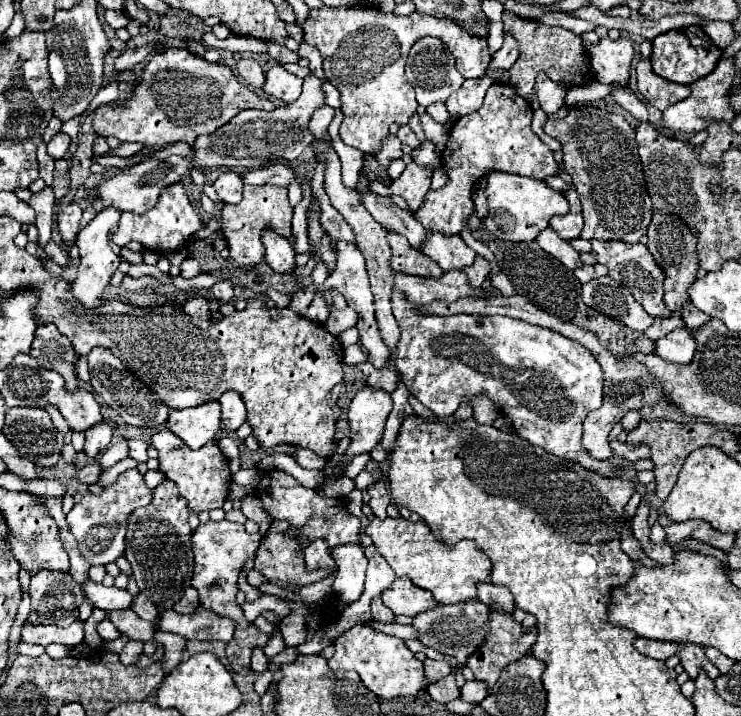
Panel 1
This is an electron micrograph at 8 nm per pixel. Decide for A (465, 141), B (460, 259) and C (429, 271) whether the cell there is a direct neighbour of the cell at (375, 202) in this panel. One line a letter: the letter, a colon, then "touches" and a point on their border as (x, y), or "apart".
A: touches (419, 222)
B: touches (426, 240)
C: touches (407, 240)

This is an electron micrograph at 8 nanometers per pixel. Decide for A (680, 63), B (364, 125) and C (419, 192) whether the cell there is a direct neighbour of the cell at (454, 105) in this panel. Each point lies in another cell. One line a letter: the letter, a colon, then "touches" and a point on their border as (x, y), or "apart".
A: apart
B: touches (474, 78)
C: apart

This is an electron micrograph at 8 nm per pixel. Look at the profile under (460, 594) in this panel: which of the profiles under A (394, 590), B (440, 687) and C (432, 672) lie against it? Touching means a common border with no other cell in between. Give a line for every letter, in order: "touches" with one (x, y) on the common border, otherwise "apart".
A: touches (419, 586)
B: apart
C: apart

